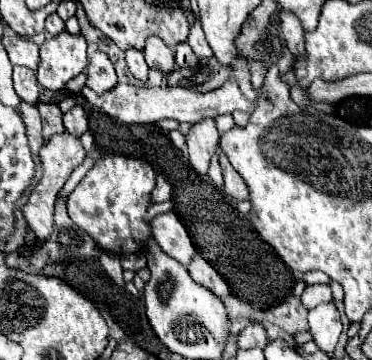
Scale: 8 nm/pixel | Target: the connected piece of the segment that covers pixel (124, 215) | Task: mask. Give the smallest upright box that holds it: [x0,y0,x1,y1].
[67,155,157,255]

